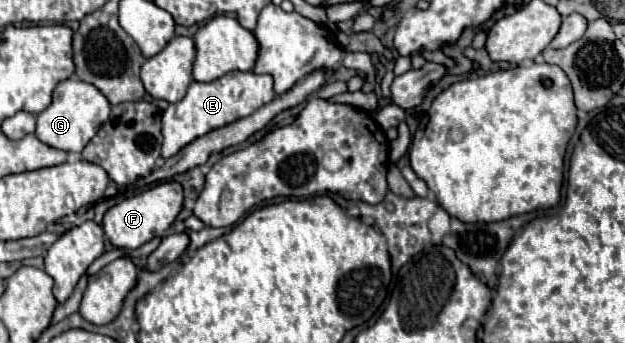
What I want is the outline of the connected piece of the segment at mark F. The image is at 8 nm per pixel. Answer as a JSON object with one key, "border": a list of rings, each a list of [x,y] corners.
{"border":[[[168,181],[168,183],[158,183],[146,191],[140,191],[132,197],[122,199],[120,203],[112,205],[106,213],[104,213],[104,221],[102,221],[102,229],[108,235],[110,243],[120,247],[120,249],[138,249],[144,243],[148,243],[154,237],[162,237],[168,227],[174,223],[174,219],[178,217],[180,209],[184,203],[184,195],[182,195],[182,185],[176,181]]]}

